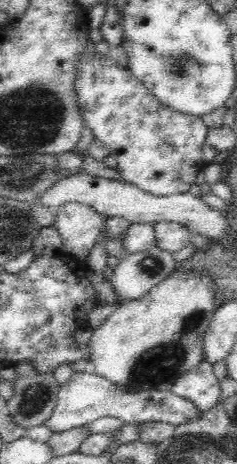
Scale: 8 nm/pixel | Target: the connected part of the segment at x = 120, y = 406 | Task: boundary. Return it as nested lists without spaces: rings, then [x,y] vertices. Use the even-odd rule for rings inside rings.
[[[85,369],[74,373],[70,380],[61,385],[56,408],[47,420],[47,424],[54,432],[59,433],[73,428],[86,427],[103,416],[114,416],[122,420],[124,425],[158,421],[178,426],[188,423],[188,420],[198,420],[203,414],[202,410],[198,410],[194,404],[174,394],[172,390],[162,391],[151,388],[138,390],[138,392],[122,391],[118,385],[99,378],[89,369]]]

